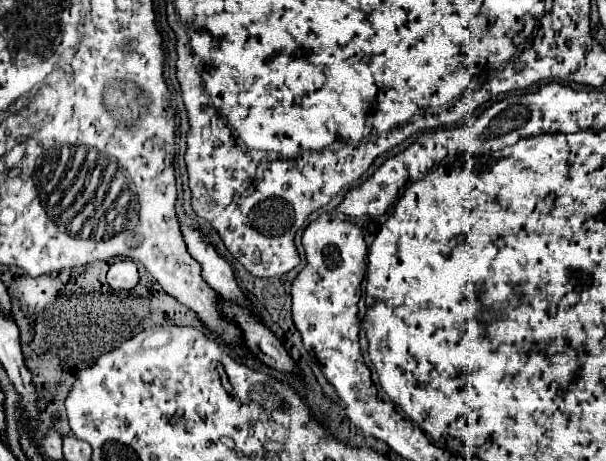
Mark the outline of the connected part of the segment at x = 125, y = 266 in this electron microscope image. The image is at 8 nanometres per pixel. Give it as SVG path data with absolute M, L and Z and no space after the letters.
M121 260L111 264L109 272L107 272L107 282L111 288L117 290L131 290L137 286L139 282L139 274L137 274L137 266L133 260Z

